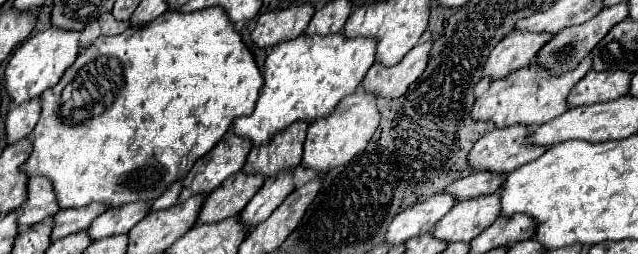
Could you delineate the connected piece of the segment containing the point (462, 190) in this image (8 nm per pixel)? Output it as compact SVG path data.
M475 171L475 173L455 181L453 185L449 185L447 193L453 193L457 197L457 201L473 199L479 195L491 195L491 193L497 193L505 185L505 179L507 179L505 173Z

